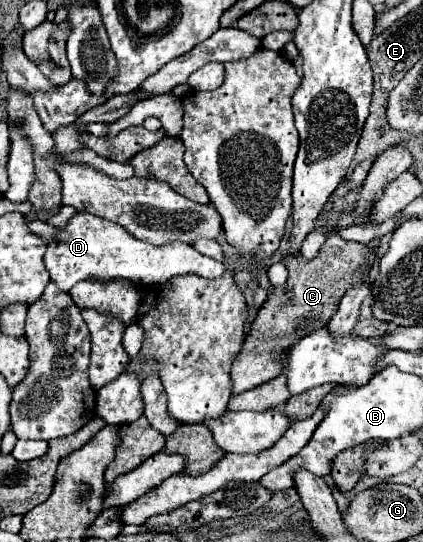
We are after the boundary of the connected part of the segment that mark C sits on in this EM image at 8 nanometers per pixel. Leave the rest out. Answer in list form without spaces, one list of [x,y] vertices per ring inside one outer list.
[[[336,233],[328,235],[320,253],[312,261],[306,261],[302,255],[286,257],[286,285],[272,289],[252,323],[250,335],[246,337],[240,355],[232,363],[234,395],[278,377],[284,369],[284,353],[300,339],[300,335],[308,335],[308,331],[312,333],[328,325],[346,289],[358,281],[358,275],[364,275],[364,263],[372,263],[374,259],[376,255],[368,247],[368,243],[350,243]]]

